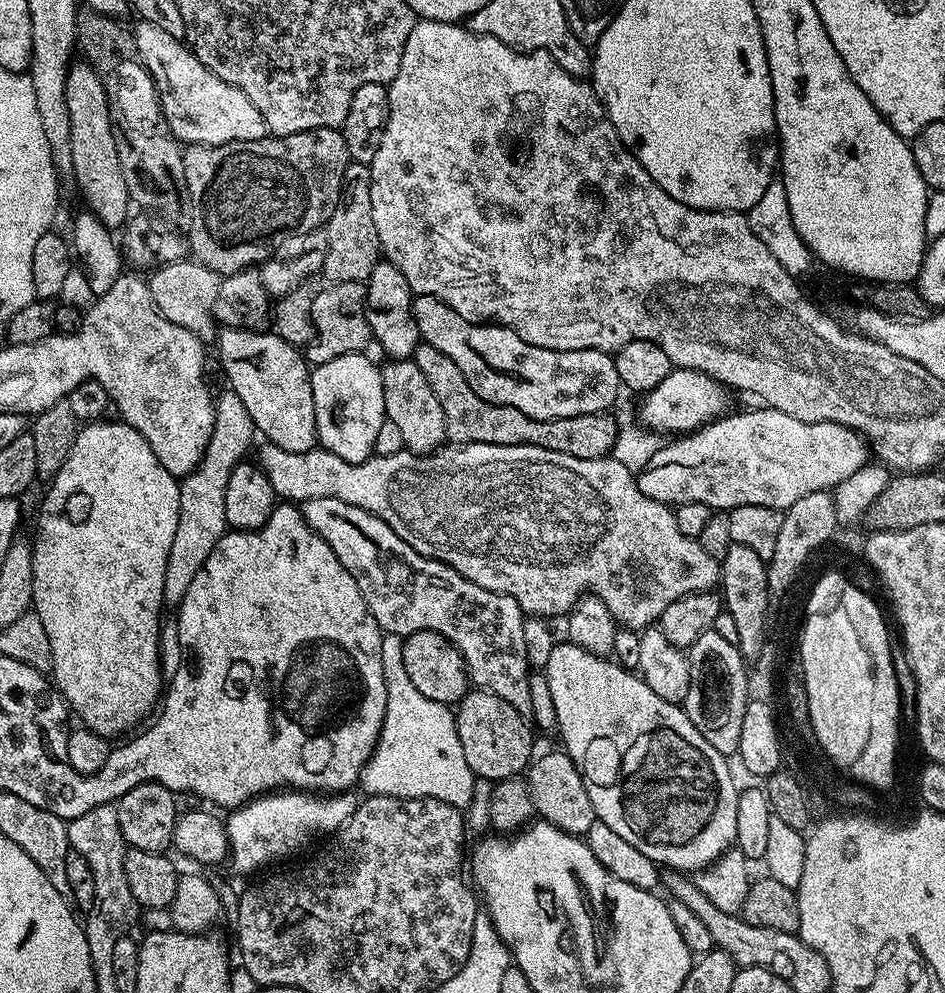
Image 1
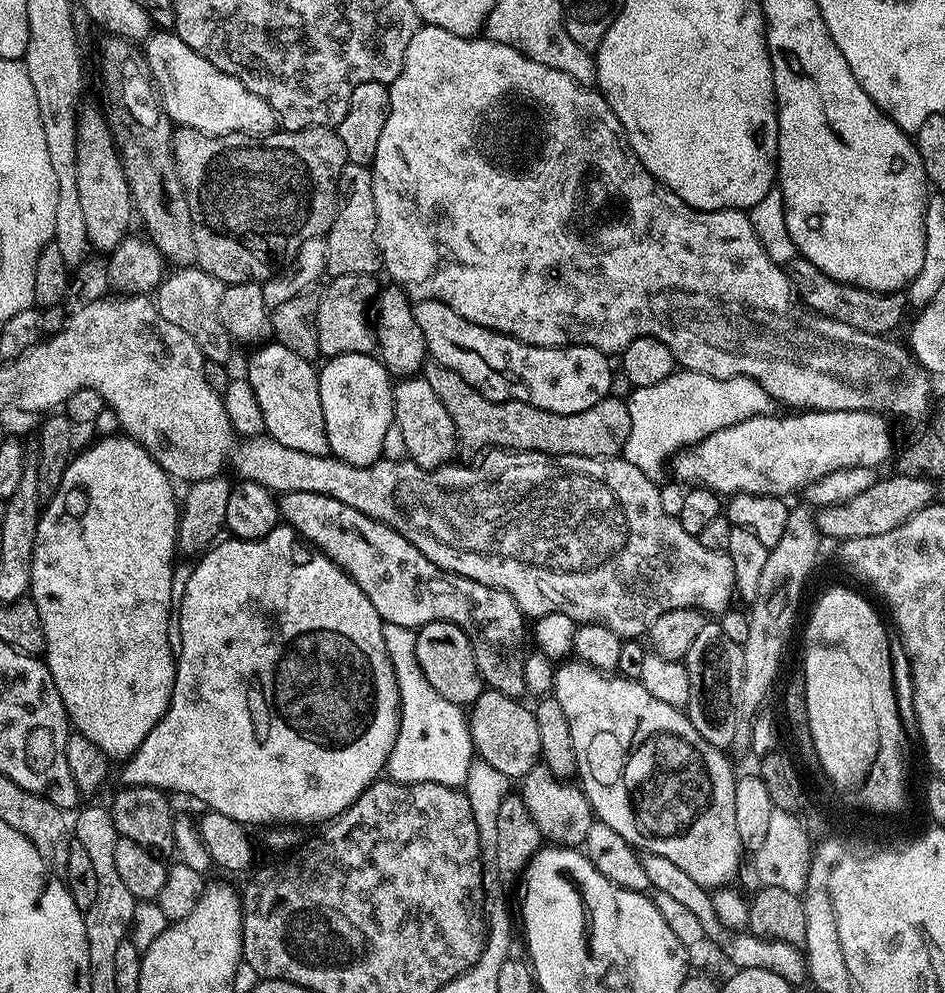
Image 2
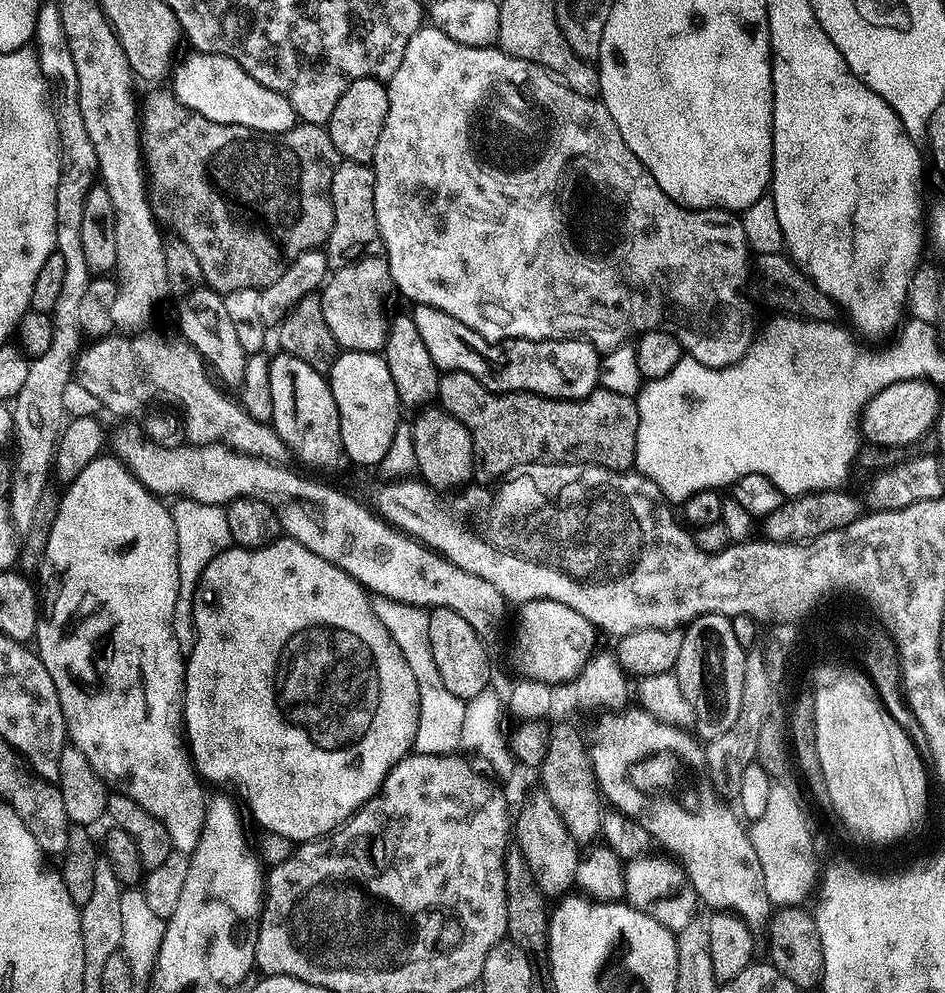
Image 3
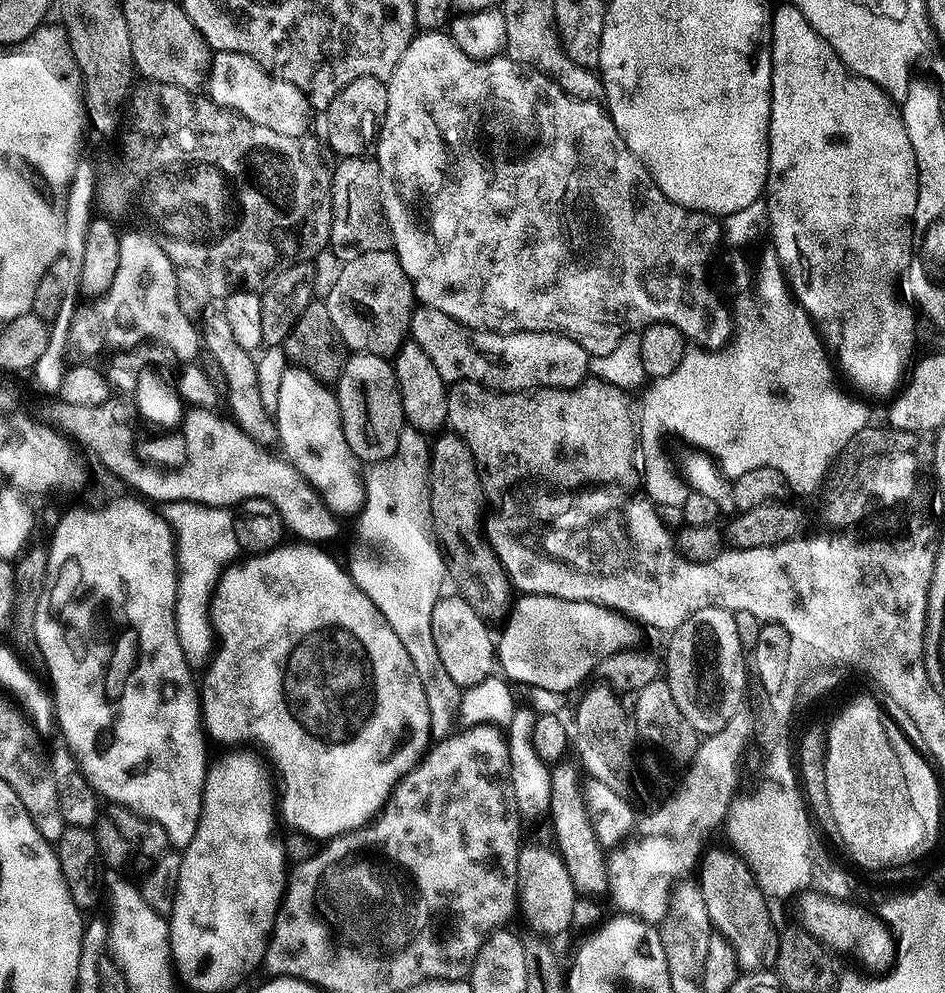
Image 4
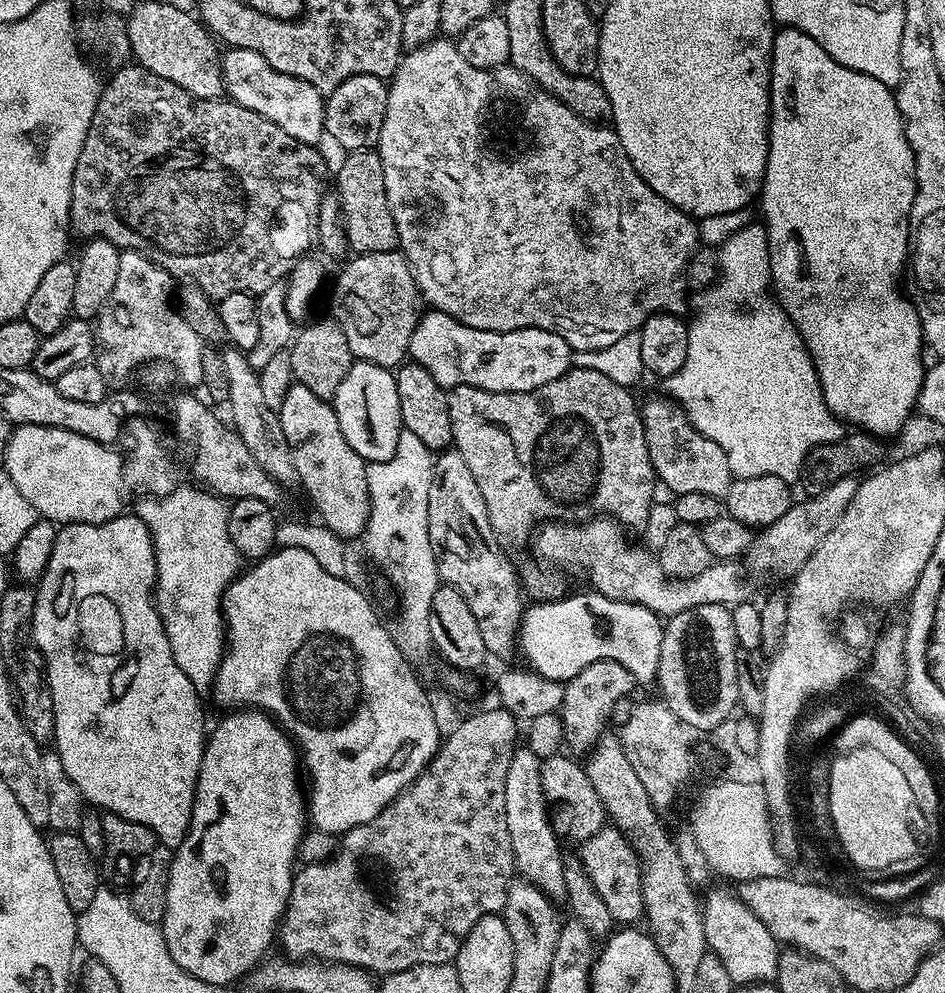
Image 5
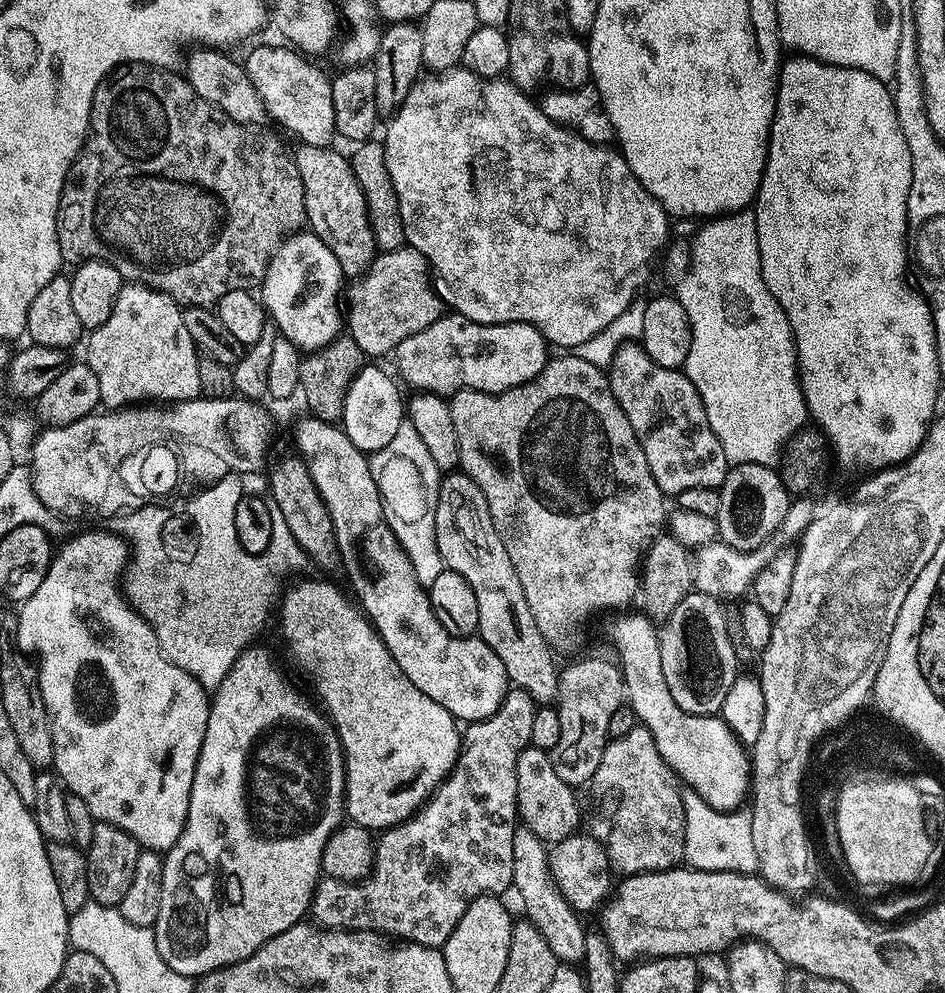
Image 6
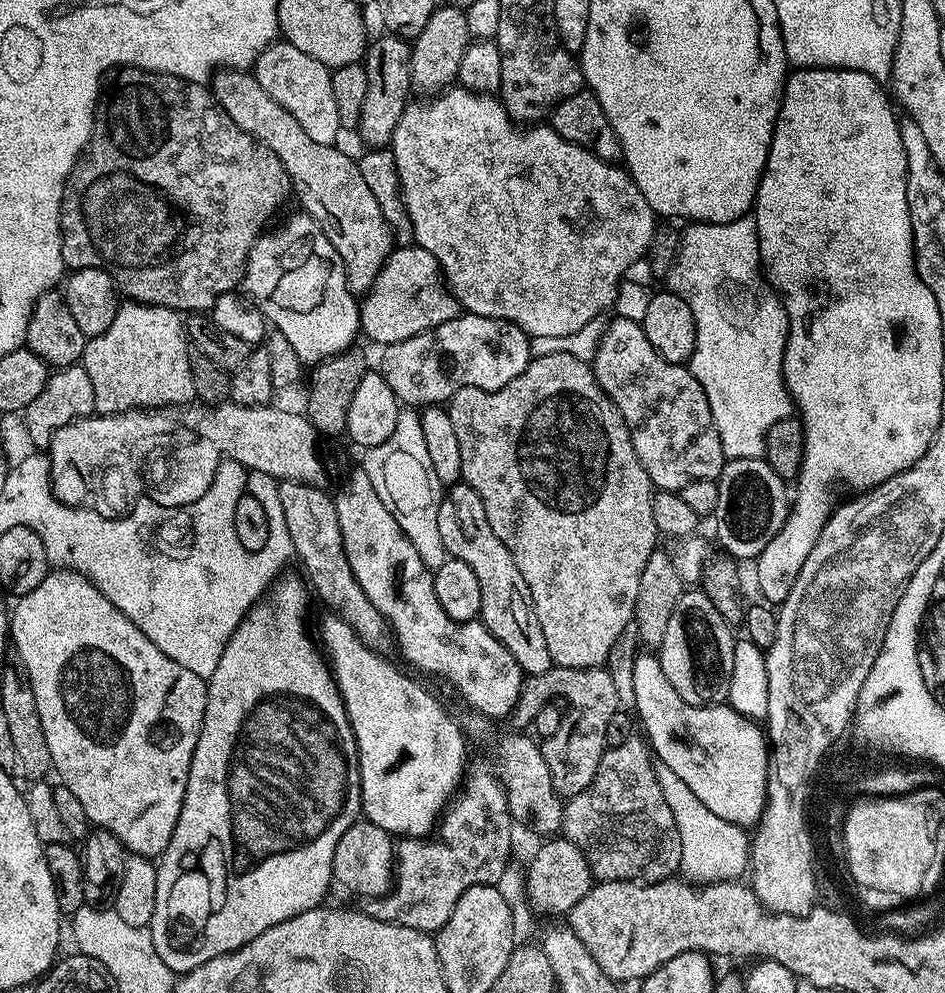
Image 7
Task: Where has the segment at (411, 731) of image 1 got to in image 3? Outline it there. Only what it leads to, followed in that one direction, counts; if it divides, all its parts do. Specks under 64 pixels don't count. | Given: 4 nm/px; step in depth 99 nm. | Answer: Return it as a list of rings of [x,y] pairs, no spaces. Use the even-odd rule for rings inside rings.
[[[380,602],[375,605],[376,617],[386,626],[386,630],[394,638],[406,666],[410,666],[410,674],[414,674],[414,682],[418,684],[418,730],[416,731],[415,751],[421,756],[446,756],[455,753],[461,747],[462,722],[466,715],[465,701],[460,700],[446,686],[442,686],[442,676],[434,666],[434,654],[430,650],[428,634],[428,612],[423,608],[413,608],[411,605]]]

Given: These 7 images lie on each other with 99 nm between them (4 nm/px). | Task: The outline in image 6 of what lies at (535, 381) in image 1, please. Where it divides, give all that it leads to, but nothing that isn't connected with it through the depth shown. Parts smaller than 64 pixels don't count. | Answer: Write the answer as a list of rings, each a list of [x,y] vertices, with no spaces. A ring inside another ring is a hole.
[[[445,314],[438,318],[438,322],[434,322],[430,326],[426,326],[426,330],[418,330],[418,334],[410,334],[410,338],[406,338],[406,342],[402,342],[396,348],[394,353],[394,359],[396,359],[396,368],[400,371],[399,379],[403,381],[405,385],[409,384],[409,389],[419,390],[421,392],[433,392],[439,396],[445,398],[451,398],[455,392],[461,392],[464,388],[470,390],[478,390],[479,392],[505,392],[510,390],[514,386],[522,386],[526,382],[530,382],[532,379],[541,372],[548,364],[550,359],[550,345],[547,340],[544,339],[544,335],[534,327],[533,324],[523,324],[522,322],[506,322],[505,324],[479,324],[474,322],[470,318],[465,316],[457,316],[455,314]]]

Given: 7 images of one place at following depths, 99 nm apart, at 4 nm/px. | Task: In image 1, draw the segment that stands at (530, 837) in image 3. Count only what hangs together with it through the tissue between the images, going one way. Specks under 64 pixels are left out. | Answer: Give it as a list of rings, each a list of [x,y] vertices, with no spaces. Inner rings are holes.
[[[563,750],[537,755],[526,769],[526,779],[530,786],[530,798],[535,815],[545,824],[552,824],[571,836],[587,837],[590,826],[597,820],[590,794],[586,794],[584,779],[568,753]]]

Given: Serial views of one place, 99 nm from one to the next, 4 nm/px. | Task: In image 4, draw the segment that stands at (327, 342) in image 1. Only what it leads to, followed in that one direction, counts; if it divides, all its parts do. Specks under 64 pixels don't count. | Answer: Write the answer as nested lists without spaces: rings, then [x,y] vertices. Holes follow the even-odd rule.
[[[373,250],[343,265],[332,289],[326,295],[330,322],[342,338],[344,347],[353,353],[365,352],[385,358],[395,357],[396,351],[409,339],[412,327],[414,297],[412,283],[402,270],[395,251]]]

